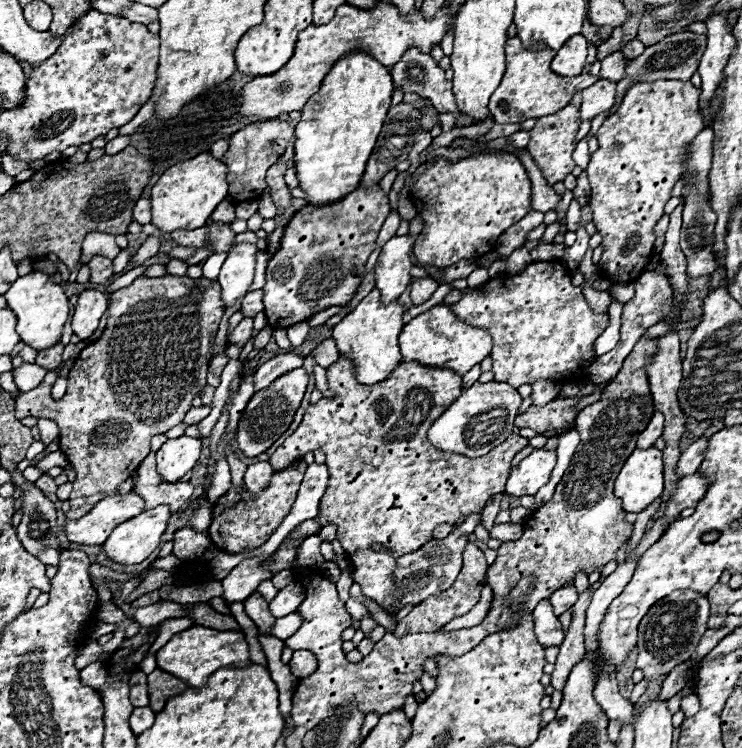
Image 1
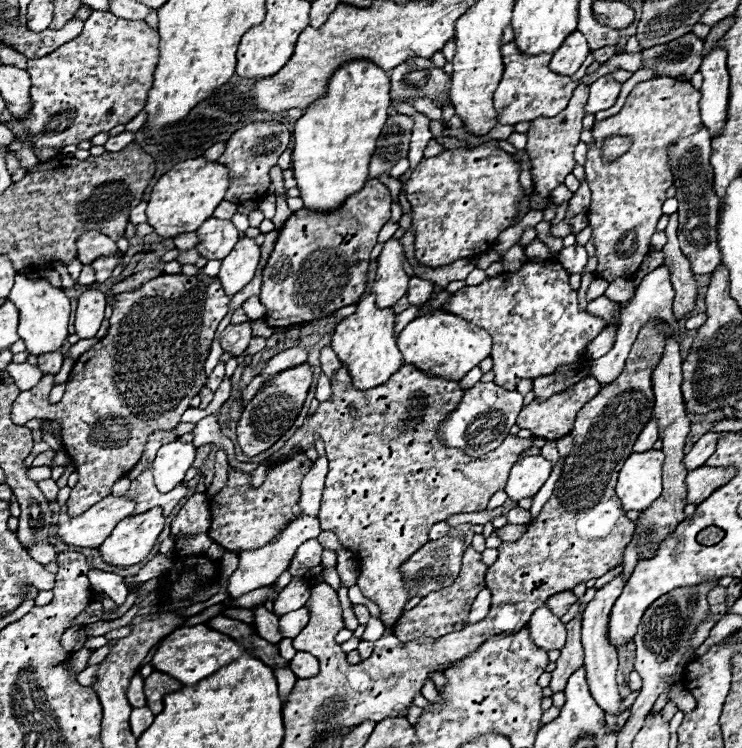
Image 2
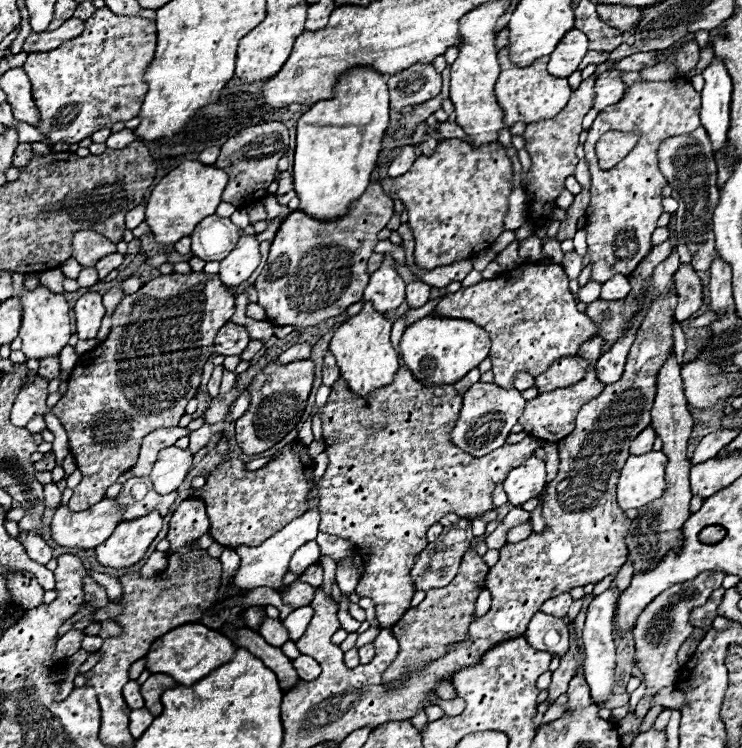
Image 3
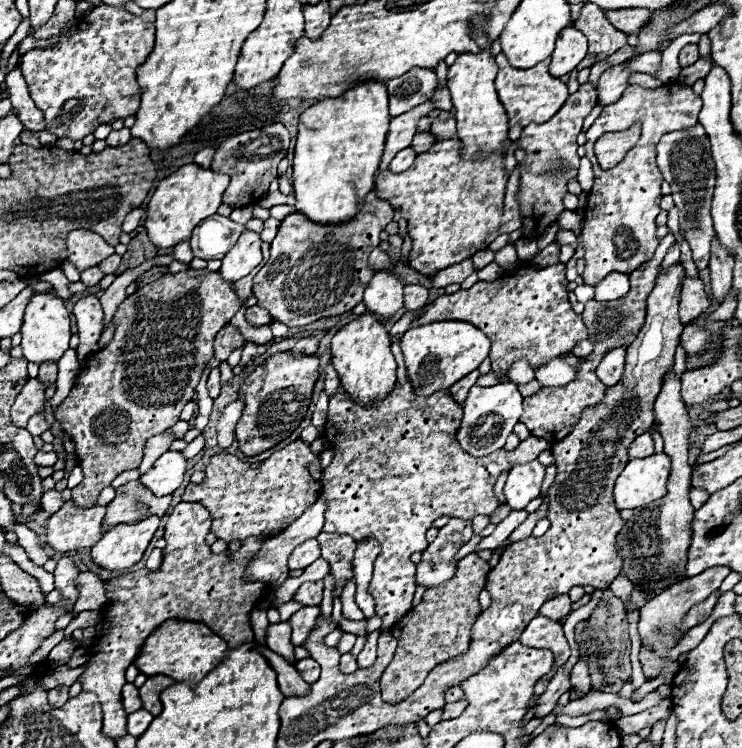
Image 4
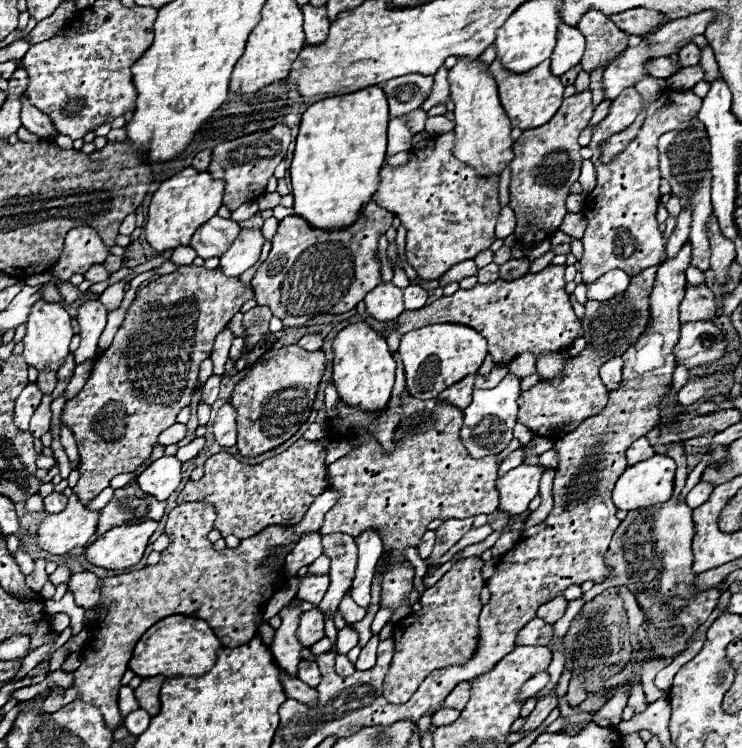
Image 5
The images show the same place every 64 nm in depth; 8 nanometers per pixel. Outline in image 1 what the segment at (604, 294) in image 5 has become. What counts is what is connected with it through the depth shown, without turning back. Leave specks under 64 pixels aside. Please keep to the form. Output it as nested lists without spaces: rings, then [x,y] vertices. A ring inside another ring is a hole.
[[[616,284],[612,294],[620,300],[620,302],[628,302],[634,296],[634,284]]]

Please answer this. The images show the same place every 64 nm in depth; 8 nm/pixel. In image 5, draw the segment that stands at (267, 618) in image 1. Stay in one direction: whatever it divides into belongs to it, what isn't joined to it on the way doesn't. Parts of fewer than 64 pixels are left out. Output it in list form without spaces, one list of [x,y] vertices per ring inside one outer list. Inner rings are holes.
[[[284,608],[280,610],[280,618],[282,618],[282,624],[280,628],[276,628],[276,634],[274,634],[274,640],[270,644],[270,650],[276,658],[276,662],[280,666],[284,666],[284,670],[288,670],[290,674],[296,674],[296,666],[300,662],[300,650],[302,646],[298,644],[296,640],[296,618],[300,616],[302,610],[296,610],[296,608]]]

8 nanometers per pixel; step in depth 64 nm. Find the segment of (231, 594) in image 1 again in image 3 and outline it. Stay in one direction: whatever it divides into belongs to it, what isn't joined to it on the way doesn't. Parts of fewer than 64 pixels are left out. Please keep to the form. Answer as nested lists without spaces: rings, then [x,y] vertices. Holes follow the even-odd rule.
[[[310,510],[298,518],[294,518],[288,526],[284,526],[278,534],[268,538],[264,544],[256,547],[238,546],[234,550],[241,559],[238,572],[232,578],[232,588],[236,590],[252,590],[260,586],[268,588],[280,588],[282,586],[282,576],[288,572],[288,564],[292,554],[308,540],[314,540],[318,536],[318,524],[320,524],[320,514],[318,510]]]

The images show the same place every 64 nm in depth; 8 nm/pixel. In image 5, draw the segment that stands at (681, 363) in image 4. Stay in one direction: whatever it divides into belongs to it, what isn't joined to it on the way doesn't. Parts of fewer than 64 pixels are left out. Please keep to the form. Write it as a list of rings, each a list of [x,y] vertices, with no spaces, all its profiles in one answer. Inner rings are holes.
[[[679,365],[675,368],[675,371],[673,373],[672,377],[672,387],[676,392],[679,392],[679,390],[686,385],[686,382],[688,382],[689,374],[688,370],[683,365]]]

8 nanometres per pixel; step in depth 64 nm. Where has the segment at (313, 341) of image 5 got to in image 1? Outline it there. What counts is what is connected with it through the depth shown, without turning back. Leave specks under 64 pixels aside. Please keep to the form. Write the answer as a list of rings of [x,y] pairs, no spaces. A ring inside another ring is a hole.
[[[288,352],[288,354],[280,354],[280,356],[270,358],[262,366],[258,366],[258,370],[256,370],[256,382],[254,382],[256,390],[264,390],[282,374],[302,368],[302,362],[304,362],[304,358],[296,352]]]

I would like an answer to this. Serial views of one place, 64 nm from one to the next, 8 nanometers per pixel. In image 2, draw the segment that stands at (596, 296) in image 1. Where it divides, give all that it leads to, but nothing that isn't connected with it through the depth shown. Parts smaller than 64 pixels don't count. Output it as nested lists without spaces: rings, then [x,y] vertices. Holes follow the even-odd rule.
[[[598,296],[598,298],[594,298],[592,302],[588,302],[588,306],[586,306],[586,310],[588,310],[590,314],[596,314],[596,316],[604,318],[608,324],[612,324],[612,314],[614,314],[616,310],[622,310],[622,308],[624,308],[622,304],[612,302],[612,300],[608,300],[606,296]]]

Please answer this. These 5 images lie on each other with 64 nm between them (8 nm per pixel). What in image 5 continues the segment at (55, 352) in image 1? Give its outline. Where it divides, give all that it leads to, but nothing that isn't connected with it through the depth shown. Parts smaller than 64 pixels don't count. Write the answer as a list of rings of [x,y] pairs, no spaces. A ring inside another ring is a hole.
[[[40,370],[38,380],[36,380],[36,384],[40,386],[40,390],[44,394],[50,394],[54,390],[56,382],[58,382],[58,378],[56,378],[56,372],[52,372],[52,370]]]

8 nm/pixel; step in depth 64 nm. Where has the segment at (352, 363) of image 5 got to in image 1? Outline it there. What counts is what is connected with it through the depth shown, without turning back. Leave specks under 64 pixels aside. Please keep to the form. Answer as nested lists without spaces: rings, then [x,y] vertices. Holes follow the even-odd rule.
[[[374,288],[350,314],[346,314],[336,326],[334,326],[334,340],[338,346],[338,352],[342,356],[354,358],[356,366],[356,376],[360,384],[376,384],[402,362],[400,356],[400,346],[398,346],[398,336],[404,328],[404,312],[406,308],[394,300],[390,304],[382,304],[378,288]]]

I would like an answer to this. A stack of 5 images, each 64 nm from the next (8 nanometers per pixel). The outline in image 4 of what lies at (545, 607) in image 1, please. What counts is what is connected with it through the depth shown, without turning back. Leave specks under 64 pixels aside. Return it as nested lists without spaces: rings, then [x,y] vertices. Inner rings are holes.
[[[536,616],[530,620],[526,630],[520,636],[520,642],[532,648],[548,648],[554,652],[556,664],[562,666],[570,656],[570,646],[562,630],[560,620],[550,620],[546,616]]]

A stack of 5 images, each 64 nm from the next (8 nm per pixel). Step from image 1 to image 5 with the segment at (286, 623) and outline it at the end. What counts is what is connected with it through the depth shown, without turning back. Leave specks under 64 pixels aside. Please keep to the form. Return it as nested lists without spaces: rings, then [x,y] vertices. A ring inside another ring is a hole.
[[[318,608],[302,612],[300,614],[300,624],[296,630],[296,638],[302,646],[310,648],[314,642],[318,642],[324,636],[324,618]]]

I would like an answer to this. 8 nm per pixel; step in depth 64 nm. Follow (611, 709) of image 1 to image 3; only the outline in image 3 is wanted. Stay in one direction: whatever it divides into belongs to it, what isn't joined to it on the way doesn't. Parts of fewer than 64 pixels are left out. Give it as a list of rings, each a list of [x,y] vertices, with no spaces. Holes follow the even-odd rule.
[[[608,588],[600,596],[596,596],[586,612],[586,624],[582,630],[582,642],[584,642],[584,678],[590,686],[590,694],[596,702],[608,700],[614,692],[614,668],[616,668],[616,647],[614,638],[612,638],[612,618],[614,618],[614,608],[618,602],[618,590]]]

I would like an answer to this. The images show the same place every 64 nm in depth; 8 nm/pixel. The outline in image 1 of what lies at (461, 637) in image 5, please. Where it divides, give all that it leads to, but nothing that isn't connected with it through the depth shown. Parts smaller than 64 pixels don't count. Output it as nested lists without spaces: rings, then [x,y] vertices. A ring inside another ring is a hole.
[[[474,542],[466,544],[462,556],[464,556],[464,566],[462,566],[462,572],[458,574],[456,582],[448,590],[444,590],[444,594],[428,598],[426,602],[422,602],[420,606],[416,606],[406,618],[402,618],[396,624],[396,630],[394,630],[396,636],[418,634],[418,632],[438,632],[444,624],[448,624],[450,620],[454,620],[458,616],[464,616],[466,612],[470,612],[476,606],[476,602],[480,600],[480,590],[486,586],[488,564],[484,560],[484,552]]]

